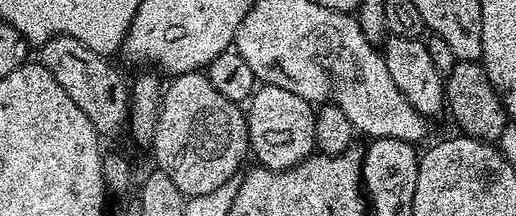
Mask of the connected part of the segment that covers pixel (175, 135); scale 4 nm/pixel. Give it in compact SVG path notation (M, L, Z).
M205 71L185 72L173 77L165 85L161 93L161 104L158 108L158 120L155 122L152 147L154 146L154 160L157 171L168 174L176 190L180 190L183 196L189 198L208 194L224 182L235 179L239 175L238 167L245 162L250 152L250 139L248 138L248 126L246 125L246 113L239 105L224 98L220 90L212 86Z

